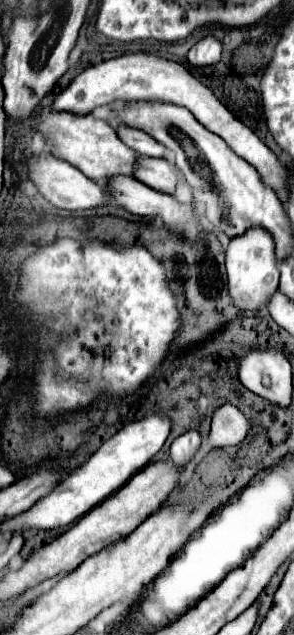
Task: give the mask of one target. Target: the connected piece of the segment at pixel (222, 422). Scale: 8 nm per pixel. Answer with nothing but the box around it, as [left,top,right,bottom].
[209,405,249,449]

